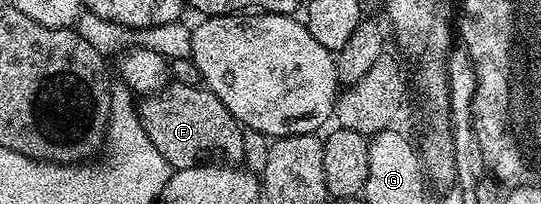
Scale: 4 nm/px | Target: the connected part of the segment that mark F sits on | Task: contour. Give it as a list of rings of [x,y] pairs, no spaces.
[[[171,83],[158,93],[143,96],[137,102],[137,106],[138,118],[148,135],[148,139],[152,139],[156,151],[160,151],[160,155],[164,155],[164,159],[168,159],[171,170],[175,171],[221,161],[238,163],[243,160],[243,126],[238,124],[236,118],[228,111],[228,107],[224,107],[220,98],[215,93],[210,92],[209,89],[197,85]]]

